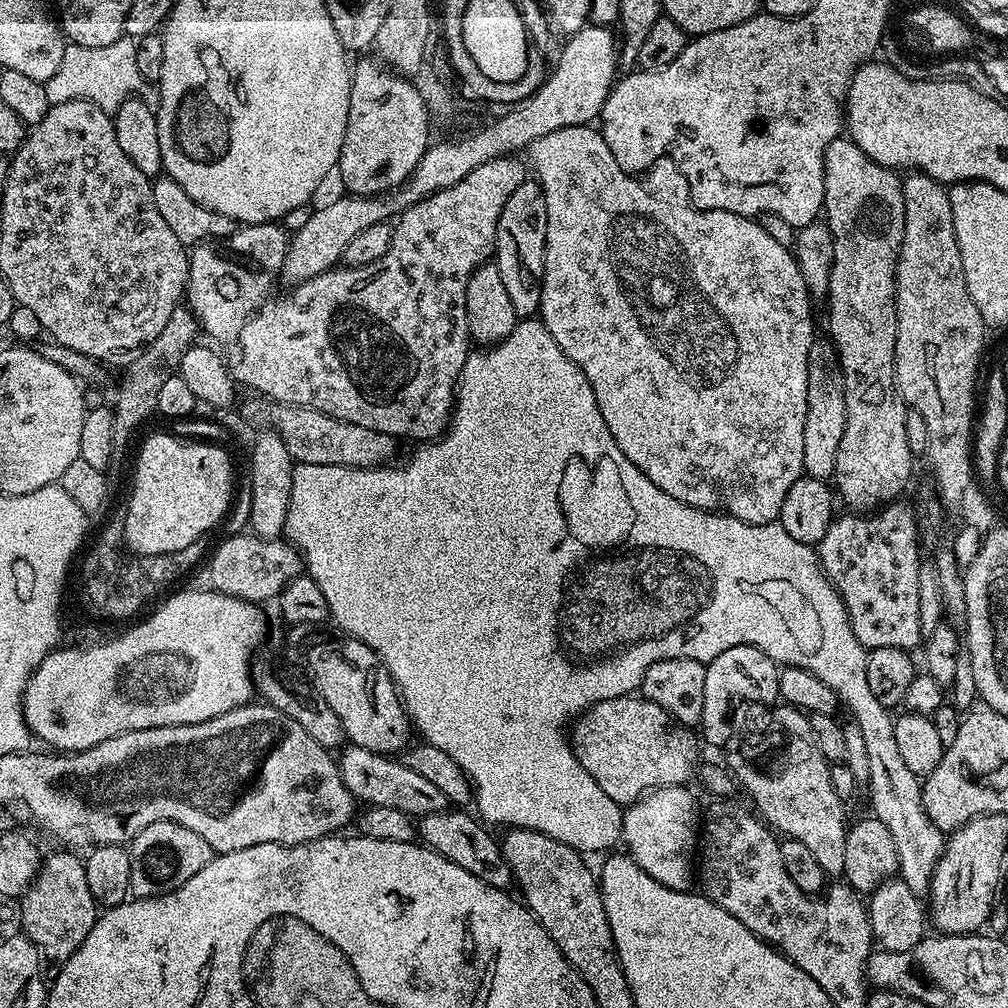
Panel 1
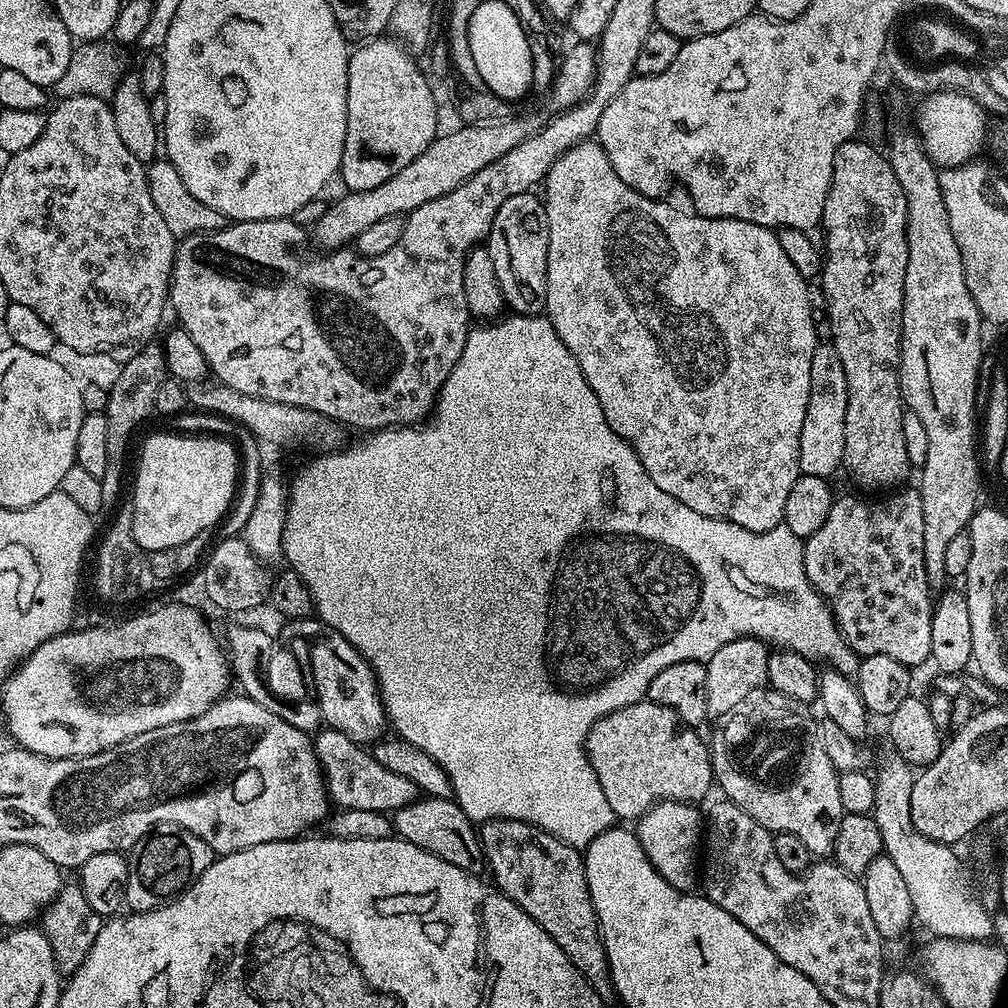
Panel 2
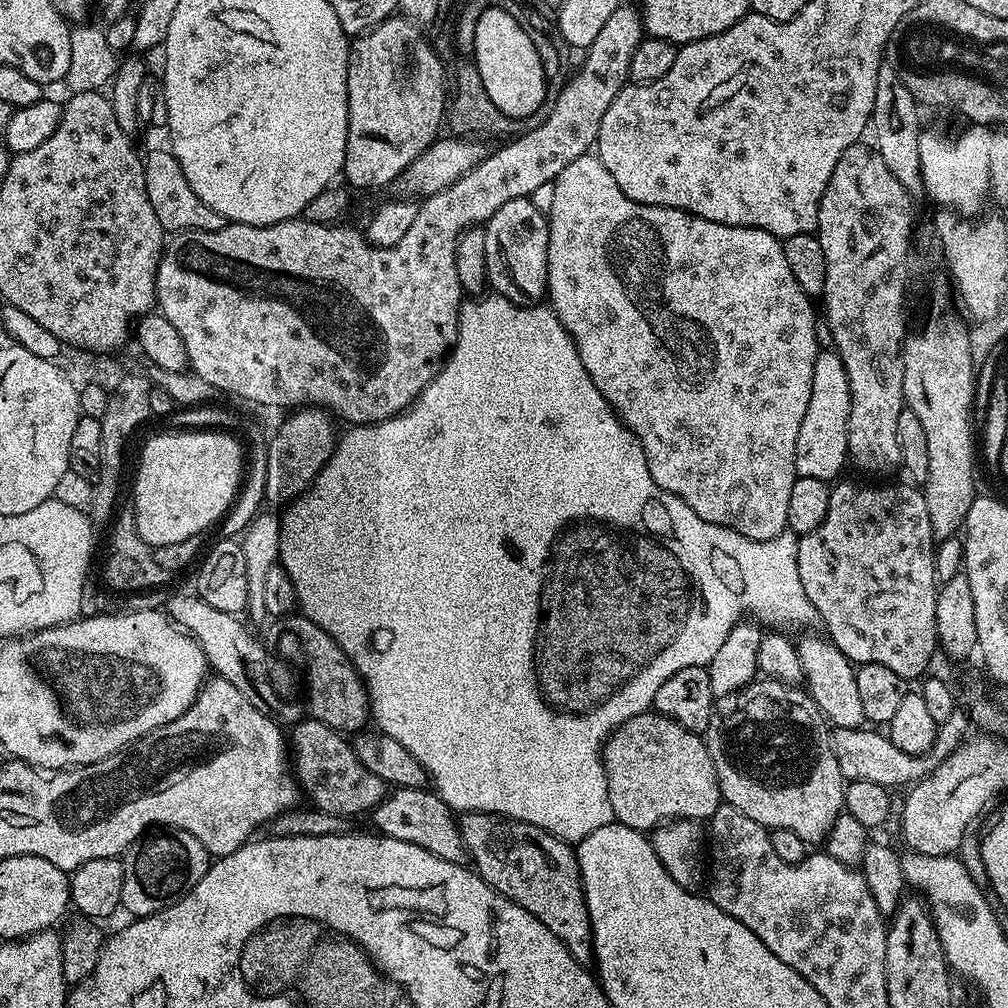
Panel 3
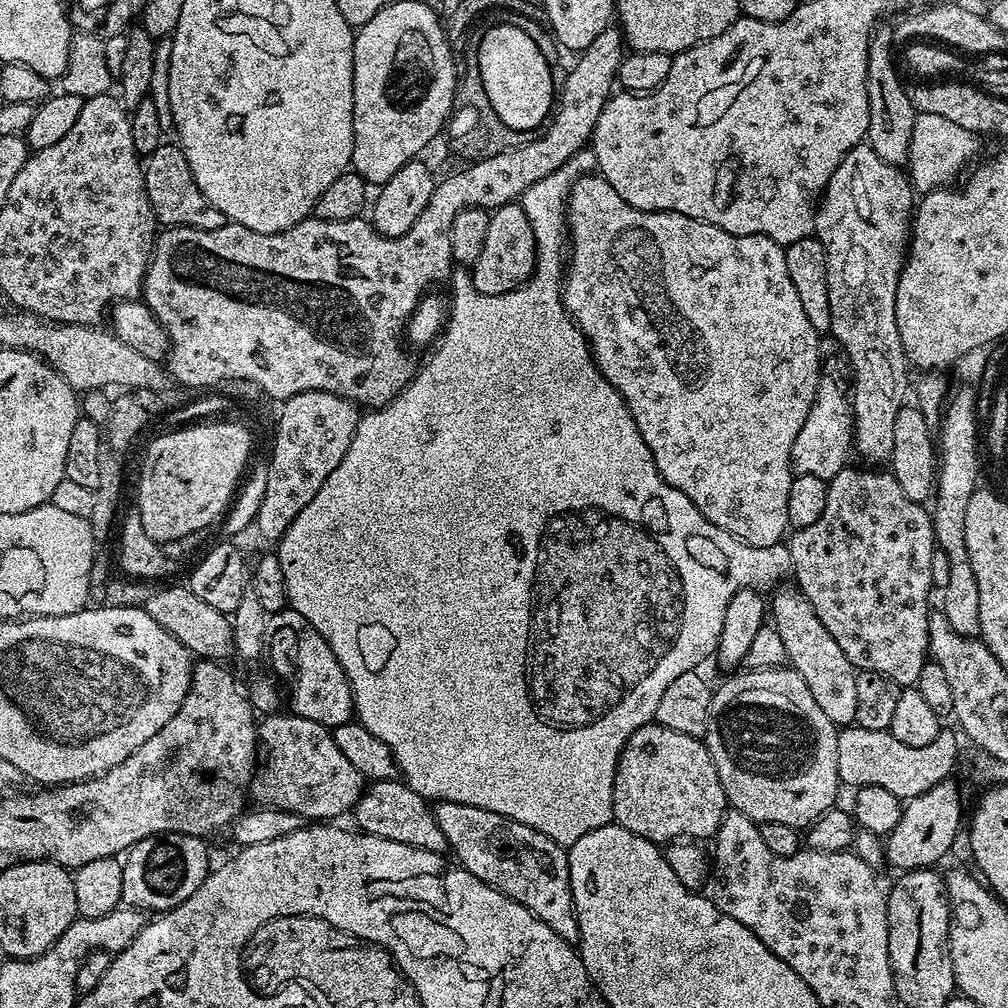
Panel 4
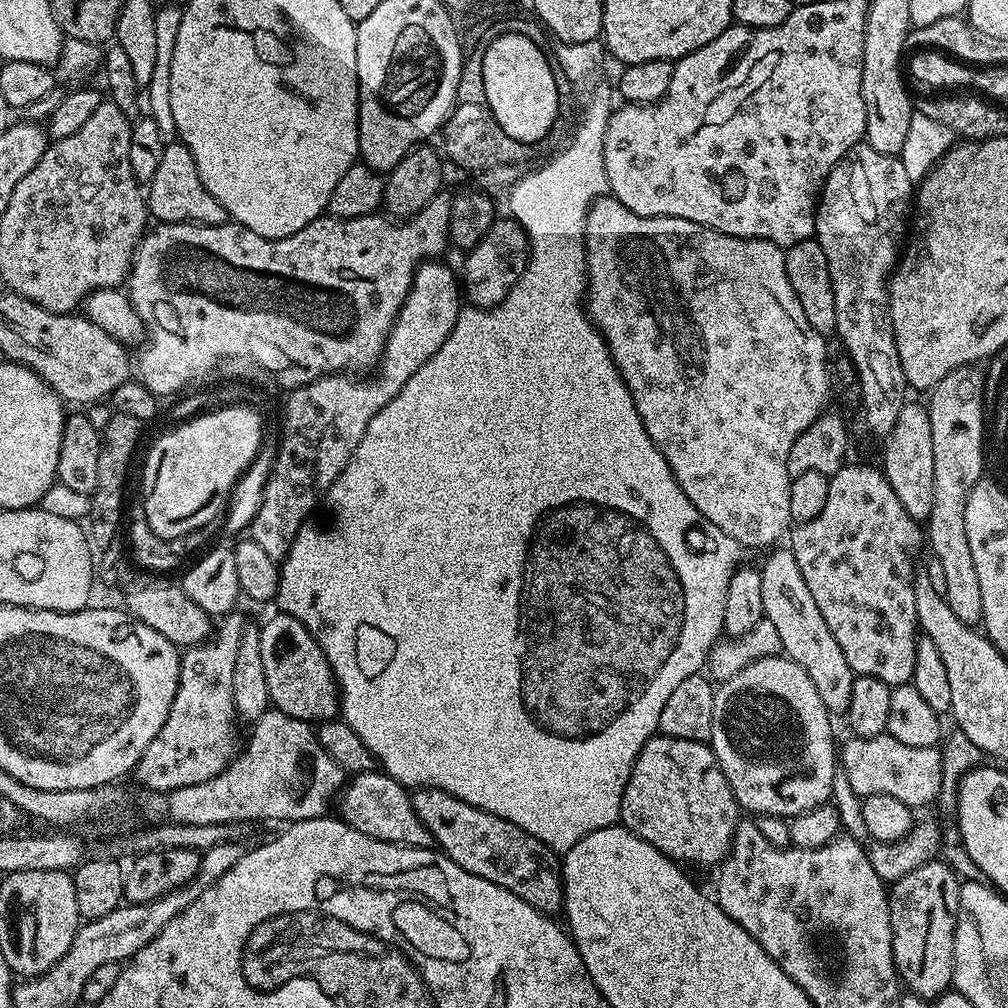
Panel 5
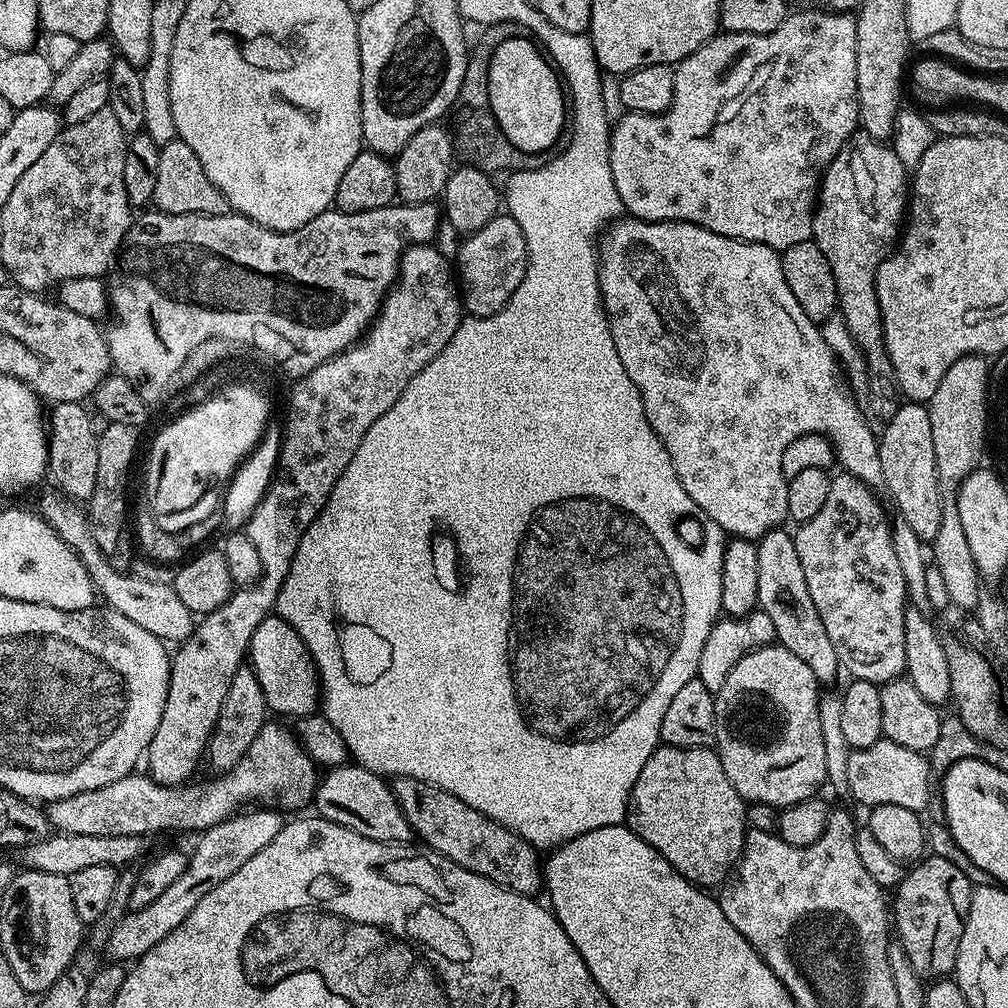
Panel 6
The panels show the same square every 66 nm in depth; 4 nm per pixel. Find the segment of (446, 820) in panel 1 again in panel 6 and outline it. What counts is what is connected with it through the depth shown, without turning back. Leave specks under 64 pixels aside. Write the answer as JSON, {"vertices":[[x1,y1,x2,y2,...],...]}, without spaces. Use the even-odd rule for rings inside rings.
{"vertices":[[355,762,346,763,340,768,327,769,319,777,314,812,323,820,346,826,362,834,362,838,370,838,374,842,406,844,414,836,410,822,406,822,402,806,398,806,398,798,394,798,391,783,381,773,361,768]]}

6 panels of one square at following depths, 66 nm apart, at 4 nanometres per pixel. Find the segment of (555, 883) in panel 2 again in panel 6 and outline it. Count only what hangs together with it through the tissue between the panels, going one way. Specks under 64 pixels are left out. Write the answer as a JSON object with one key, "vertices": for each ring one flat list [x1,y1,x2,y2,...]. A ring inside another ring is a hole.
{"vertices":[[398,776,391,781,394,798,402,806,406,822,410,822,413,833,421,836,427,847,441,852,458,866,476,872,524,896,535,897,542,888,542,856,530,843,510,829,503,828,486,814,466,806,462,798,454,798,447,790,442,790,430,782,418,778]]}

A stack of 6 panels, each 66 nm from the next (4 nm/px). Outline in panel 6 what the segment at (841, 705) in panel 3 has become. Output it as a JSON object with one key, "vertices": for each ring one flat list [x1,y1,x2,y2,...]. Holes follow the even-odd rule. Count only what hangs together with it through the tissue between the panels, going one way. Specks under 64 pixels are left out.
{"vertices":[[783,527,770,530,761,536,758,550,758,608,770,614,774,622,777,641,802,658,806,666,810,666,816,683,821,686,832,686,836,675,841,675,840,659,834,654,834,646,826,634,826,626,822,626,822,618,818,618,818,610,814,610,814,601,810,599,810,589,806,587,806,574,802,574,802,562,798,558,798,546,795,535,791,531,784,532]]}

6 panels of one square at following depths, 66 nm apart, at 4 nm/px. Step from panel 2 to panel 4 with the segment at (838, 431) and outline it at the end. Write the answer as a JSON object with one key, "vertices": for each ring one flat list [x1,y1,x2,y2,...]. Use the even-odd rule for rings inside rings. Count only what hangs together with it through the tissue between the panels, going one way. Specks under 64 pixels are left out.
{"vertices":[[828,374,821,375,820,385,814,394,814,402,810,406,810,414,806,414,806,422,802,422,802,430,798,430,798,438,794,438,792,447,792,471,797,476,814,474,814,478,829,481,843,468,849,467,848,455,854,452,854,421,852,419,852,402,849,393]]}

